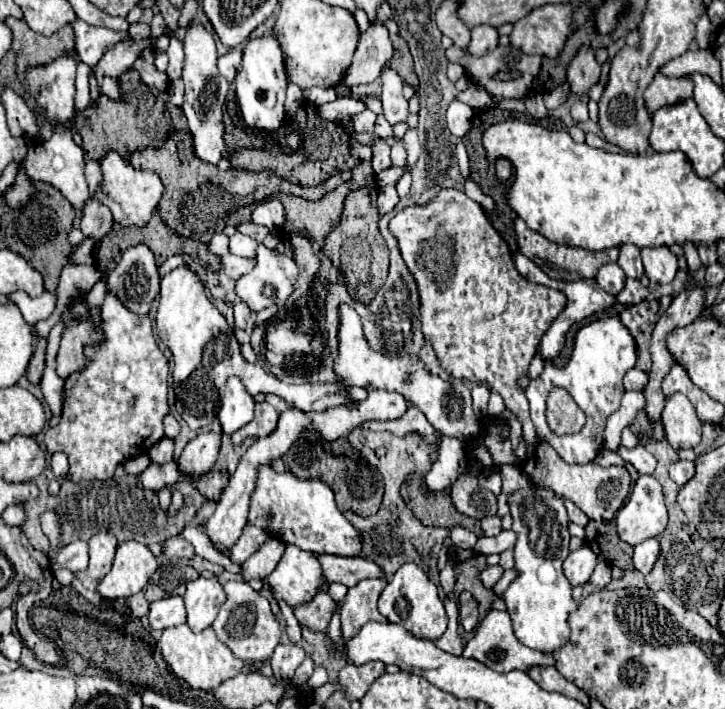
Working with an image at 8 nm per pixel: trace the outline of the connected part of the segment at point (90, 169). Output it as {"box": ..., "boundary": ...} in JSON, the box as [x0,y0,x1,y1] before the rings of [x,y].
{"box":[84,160,102,194],"boundary":[[[90,160],[86,162],[86,168],[84,168],[84,174],[86,174],[86,180],[88,180],[88,188],[92,194],[96,194],[100,190],[100,180],[102,178],[102,172],[100,172],[100,164],[96,160]]]}

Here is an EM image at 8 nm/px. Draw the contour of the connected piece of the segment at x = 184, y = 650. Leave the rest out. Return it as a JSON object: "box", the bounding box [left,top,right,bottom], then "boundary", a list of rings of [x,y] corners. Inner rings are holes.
{"box":[158,624,244,690],"boundary":[[[180,624],[174,628],[166,628],[162,630],[162,638],[158,642],[160,652],[166,660],[166,664],[172,668],[172,672],[186,680],[192,688],[200,688],[200,690],[214,690],[218,688],[224,680],[234,678],[236,674],[242,672],[244,662],[236,660],[230,652],[230,648],[226,644],[222,644],[212,628],[206,628],[198,634],[194,634],[188,624]]]}

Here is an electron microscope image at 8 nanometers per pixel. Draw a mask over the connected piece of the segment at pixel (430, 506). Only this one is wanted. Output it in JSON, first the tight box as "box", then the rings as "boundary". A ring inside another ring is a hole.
{"box":[400,474,484,536],"boundary":[[[410,474],[400,488],[400,494],[402,494],[406,506],[414,512],[414,516],[424,526],[442,526],[442,528],[462,526],[466,530],[476,532],[476,536],[484,536],[480,522],[476,518],[468,518],[468,516],[456,512],[456,508],[452,506],[452,500],[450,500],[450,488],[434,494],[426,488],[426,482],[420,474]]]}

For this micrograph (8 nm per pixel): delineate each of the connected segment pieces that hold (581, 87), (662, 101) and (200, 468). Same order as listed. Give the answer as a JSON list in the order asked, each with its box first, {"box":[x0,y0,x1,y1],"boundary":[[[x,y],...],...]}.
[{"box":[568,48,600,96],"boundary":[[[582,48],[568,68],[568,84],[572,94],[586,96],[590,86],[594,86],[598,80],[600,80],[600,64],[594,58],[594,50]]]},{"box":[644,74,694,114],"boundary":[[[656,74],[652,84],[644,92],[644,106],[648,108],[648,114],[654,114],[662,106],[692,98],[692,88],[694,84],[686,78],[668,78]]]},{"box":[178,432,220,474],"boundary":[[[204,432],[190,440],[178,460],[180,472],[184,474],[204,474],[214,468],[220,452],[220,432]]]}]

